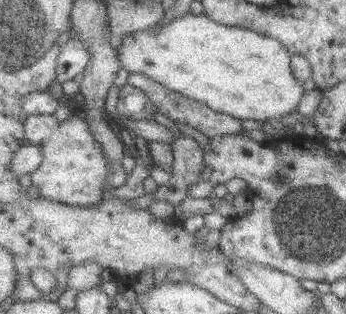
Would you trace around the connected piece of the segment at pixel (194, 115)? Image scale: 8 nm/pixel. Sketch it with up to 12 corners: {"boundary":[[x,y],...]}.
{"boundary":[[146,74],[127,83],[157,112],[209,139],[244,134],[243,120],[185,97]]}

